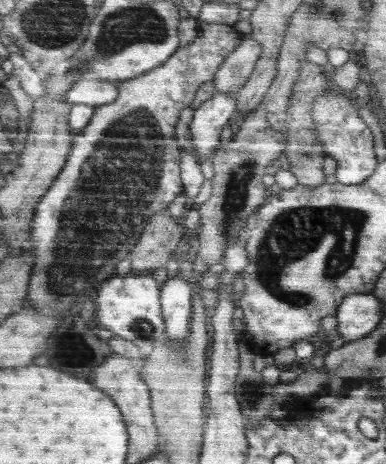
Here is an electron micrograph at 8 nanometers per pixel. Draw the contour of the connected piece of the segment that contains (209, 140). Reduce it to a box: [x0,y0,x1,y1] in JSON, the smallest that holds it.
[190,92,238,179]

